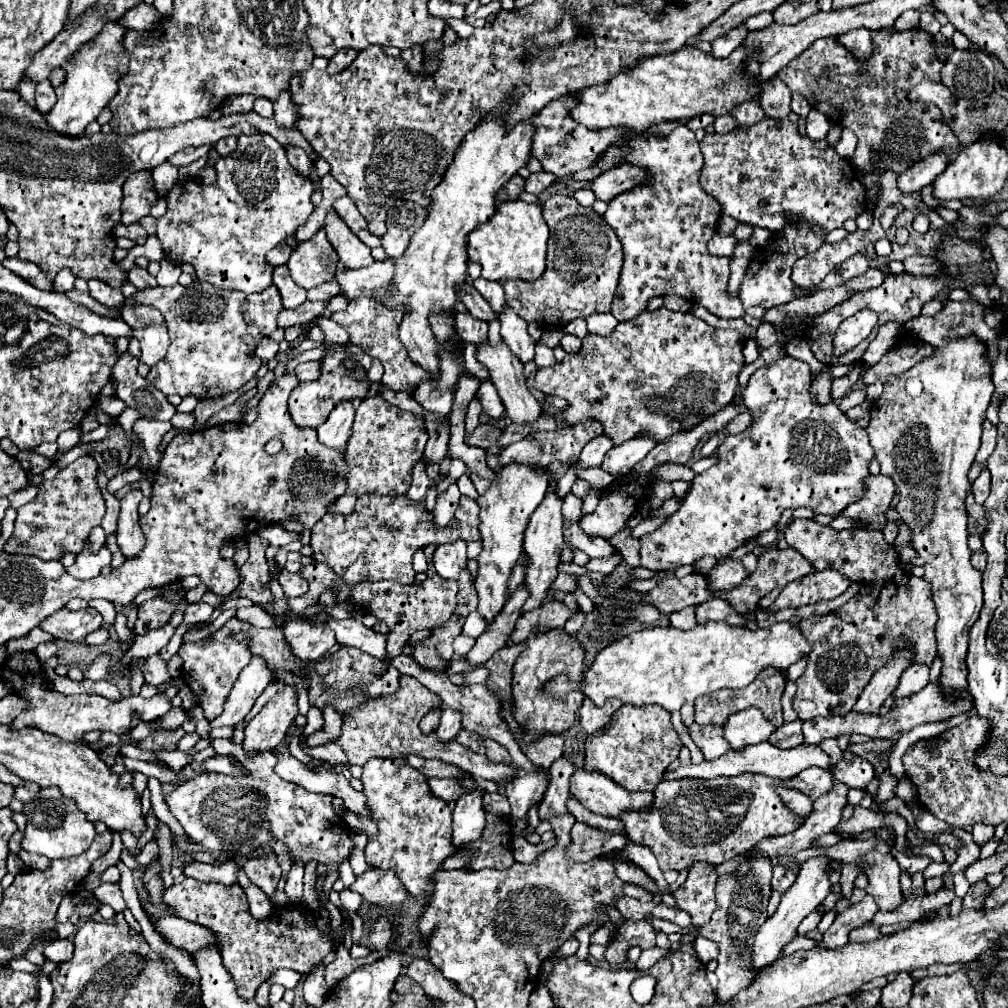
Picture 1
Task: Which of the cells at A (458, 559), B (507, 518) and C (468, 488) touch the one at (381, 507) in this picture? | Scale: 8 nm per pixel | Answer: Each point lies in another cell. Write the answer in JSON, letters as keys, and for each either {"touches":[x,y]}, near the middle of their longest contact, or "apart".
{"A":{"touches":[453,541]},"B":{"touches":[479,519]},"C":{"touches":[469,497]}}

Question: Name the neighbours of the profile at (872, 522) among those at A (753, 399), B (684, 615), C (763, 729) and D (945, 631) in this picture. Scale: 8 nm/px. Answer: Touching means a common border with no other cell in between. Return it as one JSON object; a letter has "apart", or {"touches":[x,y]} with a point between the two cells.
{"A":{"touches":[855,501]},"B":"apart","C":"apart","D":{"touches":[892,481]}}

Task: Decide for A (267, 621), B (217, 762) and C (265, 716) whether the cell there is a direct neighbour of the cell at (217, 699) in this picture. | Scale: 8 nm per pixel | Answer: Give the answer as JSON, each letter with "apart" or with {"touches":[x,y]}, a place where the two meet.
{"A":{"touches":[244,620]},"B":"apart","C":"apart"}

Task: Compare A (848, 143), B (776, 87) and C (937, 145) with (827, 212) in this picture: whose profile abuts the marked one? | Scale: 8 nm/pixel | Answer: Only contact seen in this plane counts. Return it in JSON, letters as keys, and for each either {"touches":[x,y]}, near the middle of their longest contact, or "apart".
{"A":{"touches":[839,155]},"B":{"touches":[775,118]},"C":{"touches":[853,166]}}

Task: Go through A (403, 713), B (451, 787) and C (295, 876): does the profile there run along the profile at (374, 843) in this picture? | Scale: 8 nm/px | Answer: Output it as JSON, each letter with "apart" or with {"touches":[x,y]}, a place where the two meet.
{"A":{"touches":[384,758]},"B":{"touches":[434,796]},"C":"apart"}

